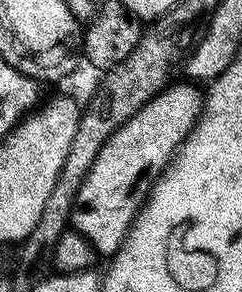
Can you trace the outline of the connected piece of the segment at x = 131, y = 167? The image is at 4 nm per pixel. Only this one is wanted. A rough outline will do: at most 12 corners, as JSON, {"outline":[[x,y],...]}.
{"outline":[[170,84],[99,151],[71,225],[116,257],[205,114]]}

